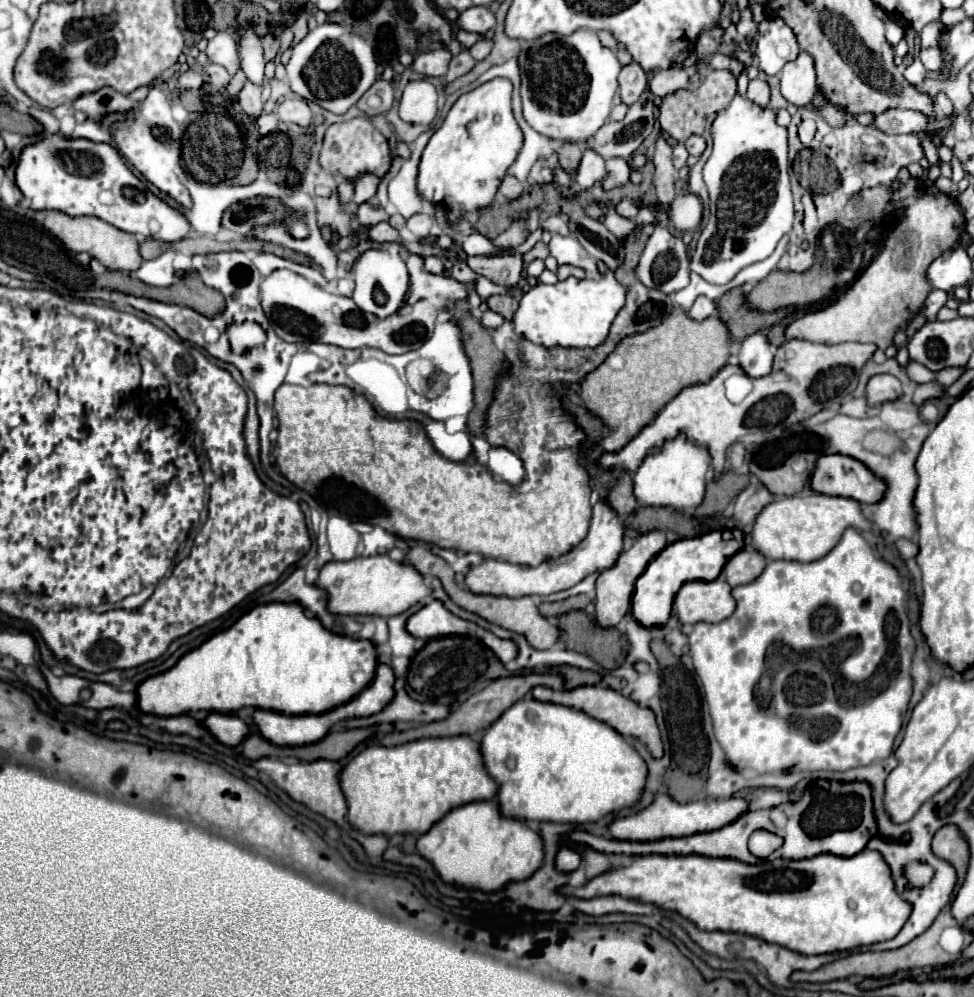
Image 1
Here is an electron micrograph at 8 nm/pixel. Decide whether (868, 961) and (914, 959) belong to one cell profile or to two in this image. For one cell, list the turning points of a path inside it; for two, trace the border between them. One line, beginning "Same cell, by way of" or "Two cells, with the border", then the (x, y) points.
Same cell, by way of (891, 960)

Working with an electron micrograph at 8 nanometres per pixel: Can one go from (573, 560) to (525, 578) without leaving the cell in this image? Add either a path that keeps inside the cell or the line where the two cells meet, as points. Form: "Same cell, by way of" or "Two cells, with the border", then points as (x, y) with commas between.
Same cell, by way of (552, 581)

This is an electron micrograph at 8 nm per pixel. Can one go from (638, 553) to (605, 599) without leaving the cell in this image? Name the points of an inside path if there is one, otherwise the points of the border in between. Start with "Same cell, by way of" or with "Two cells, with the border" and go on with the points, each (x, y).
Same cell, by way of (618, 572)

